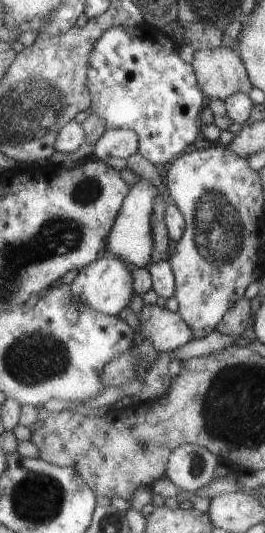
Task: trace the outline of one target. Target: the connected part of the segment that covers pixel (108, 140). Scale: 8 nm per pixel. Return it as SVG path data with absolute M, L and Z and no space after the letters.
M107 128L95 144L92 153L100 160L130 157L139 153L139 141L138 132L133 129Z

